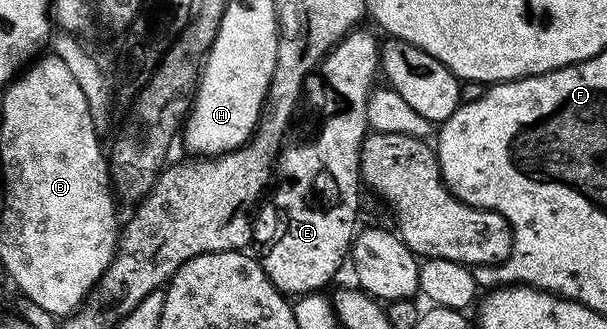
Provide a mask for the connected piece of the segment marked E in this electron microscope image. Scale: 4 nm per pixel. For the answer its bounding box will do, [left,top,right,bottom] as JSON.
[261,27,381,295]

